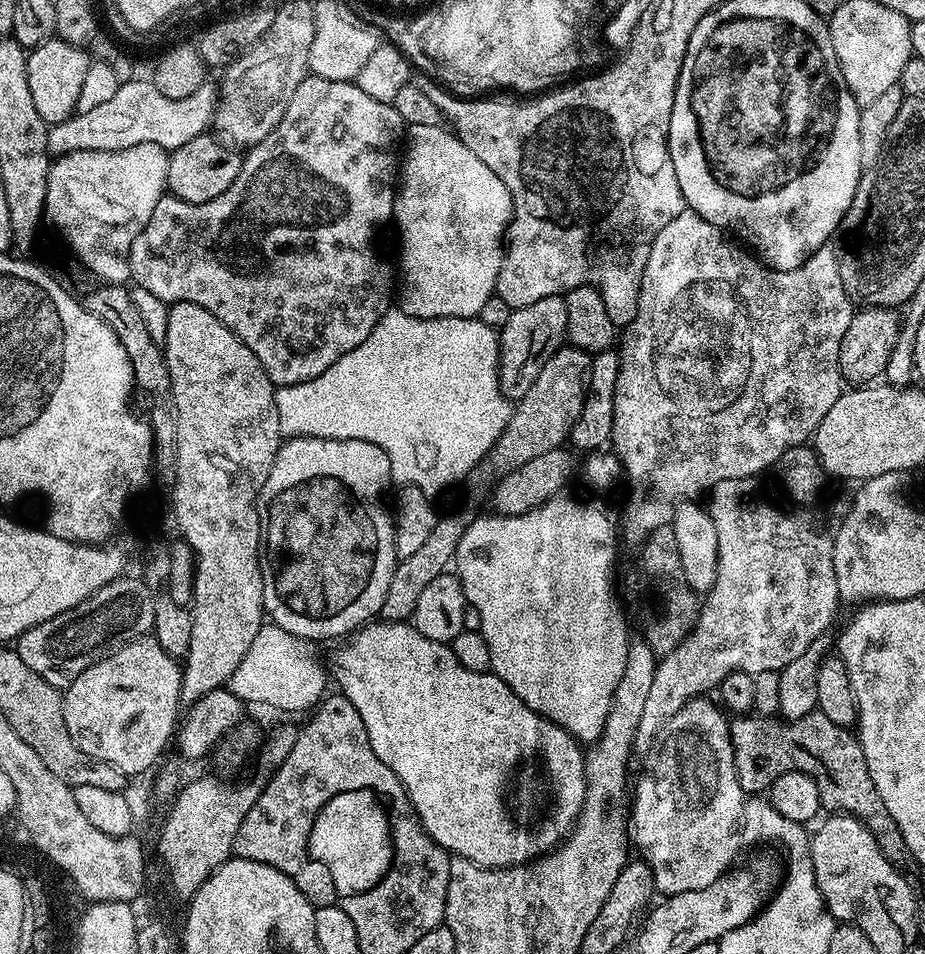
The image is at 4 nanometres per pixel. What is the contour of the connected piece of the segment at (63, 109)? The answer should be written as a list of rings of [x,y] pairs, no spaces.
[[[59,38],[42,42],[28,52],[26,74],[30,82],[30,98],[34,98],[34,110],[42,114],[45,124],[57,124],[76,112],[78,98],[82,94],[82,82],[86,82],[86,70],[93,61],[93,57],[86,53],[84,48]]]

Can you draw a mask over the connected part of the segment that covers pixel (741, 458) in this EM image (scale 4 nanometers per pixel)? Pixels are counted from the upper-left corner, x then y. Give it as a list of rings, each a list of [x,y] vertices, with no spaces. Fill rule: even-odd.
[[[685,210],[682,214],[678,214],[678,218],[674,218],[674,222],[662,226],[662,230],[658,233],[658,238],[654,238],[654,246],[650,246],[650,258],[646,258],[646,270],[642,274],[642,286],[638,294],[638,314],[634,314],[634,322],[630,322],[622,332],[622,339],[618,344],[620,356],[620,373],[617,376],[617,385],[614,386],[614,414],[613,414],[613,432],[611,437],[611,447],[614,449],[616,457],[620,460],[620,465],[624,467],[624,476],[626,484],[628,480],[628,505],[624,508],[624,532],[622,528],[622,536],[628,540],[636,540],[642,542],[654,530],[669,527],[676,519],[676,510],[685,502],[695,501],[700,495],[711,493],[714,486],[718,486],[718,482],[726,482],[727,480],[737,480],[738,478],[750,478],[751,476],[759,477],[760,472],[771,469],[778,462],[778,458],[782,458],[782,454],[786,454],[786,450],[790,450],[790,446],[798,446],[813,439],[816,427],[822,422],[822,418],[826,418],[826,414],[830,411],[830,406],[834,406],[834,402],[838,402],[842,391],[842,377],[840,374],[840,347],[842,340],[846,338],[846,328],[850,326],[850,318],[854,311],[854,301],[848,295],[846,286],[842,282],[842,274],[838,266],[838,258],[836,257],[836,249],[832,246],[820,248],[810,259],[805,260],[804,265],[794,270],[782,270],[777,272],[775,268],[768,267],[767,264],[761,262],[751,251],[745,250],[735,239],[726,235],[725,229],[714,226],[710,222],[706,222],[706,218],[702,218],[697,212]]]

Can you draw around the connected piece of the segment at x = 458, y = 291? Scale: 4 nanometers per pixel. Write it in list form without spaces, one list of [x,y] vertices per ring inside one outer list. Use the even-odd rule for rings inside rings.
[[[409,124],[406,128],[406,143],[402,148],[402,163],[398,168],[398,191],[396,193],[396,204],[392,207],[392,214],[394,228],[400,231],[400,264],[398,260],[399,311],[423,320],[446,318],[447,316],[453,316],[454,318],[477,317],[486,300],[495,293],[496,279],[504,261],[506,233],[509,224],[512,222],[510,190],[506,190],[502,178],[498,178],[498,174],[494,174],[494,170],[490,170],[490,166],[486,166],[486,162],[479,160],[475,154],[470,154],[470,150],[466,150],[466,146],[462,146],[462,142],[456,137],[456,133],[447,127],[439,124],[432,126]]]

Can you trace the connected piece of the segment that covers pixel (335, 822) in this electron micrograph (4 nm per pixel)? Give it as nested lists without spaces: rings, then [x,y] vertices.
[[[366,790],[346,791],[345,794],[335,795],[322,808],[314,822],[314,830],[308,839],[309,857],[316,861],[334,881],[335,890],[339,897],[353,896],[377,889],[392,864],[392,835],[390,814],[376,793]]]

